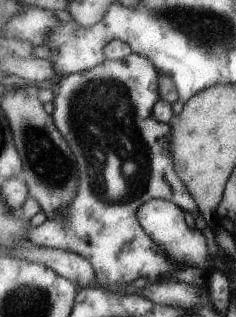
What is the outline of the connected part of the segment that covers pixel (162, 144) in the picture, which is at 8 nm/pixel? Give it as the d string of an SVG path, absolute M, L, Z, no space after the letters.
M131 52L124 58L104 59L104 62L88 70L66 75L50 87L55 94L53 101L54 110L52 114L55 119L55 124L60 124L60 132L64 132L64 136L68 136L68 144L72 144L72 152L76 152L76 162L78 162L78 168L80 168L79 191L76 193L75 199L67 207L62 207L56 217L52 219L47 218L40 226L32 225L31 220L26 220L25 237L22 244L34 244L46 248L50 247L51 249L67 250L70 252L71 256L83 256L94 267L96 284L100 287L107 288L110 284L116 284L116 282L131 283L141 276L148 278L150 282L164 282L164 280L166 280L166 274L176 272L176 270L180 270L180 268L184 268L184 266L180 266L180 264L176 264L174 260L170 260L168 255L165 255L165 252L161 251L161 248L158 248L156 241L152 240L152 237L147 233L143 225L139 223L138 208L142 207L143 204L150 199L157 199L158 196L160 196L160 198L175 202L182 210L189 211L196 218L200 214L198 214L199 208L195 203L195 197L191 195L187 185L184 184L179 173L176 172L174 166L175 161L169 150L173 133L171 127L172 122L164 123L163 121L156 120L154 115L154 106L158 102L158 98L160 98L160 94L158 94L158 72L156 72L155 64L152 64L152 61L148 57Z

